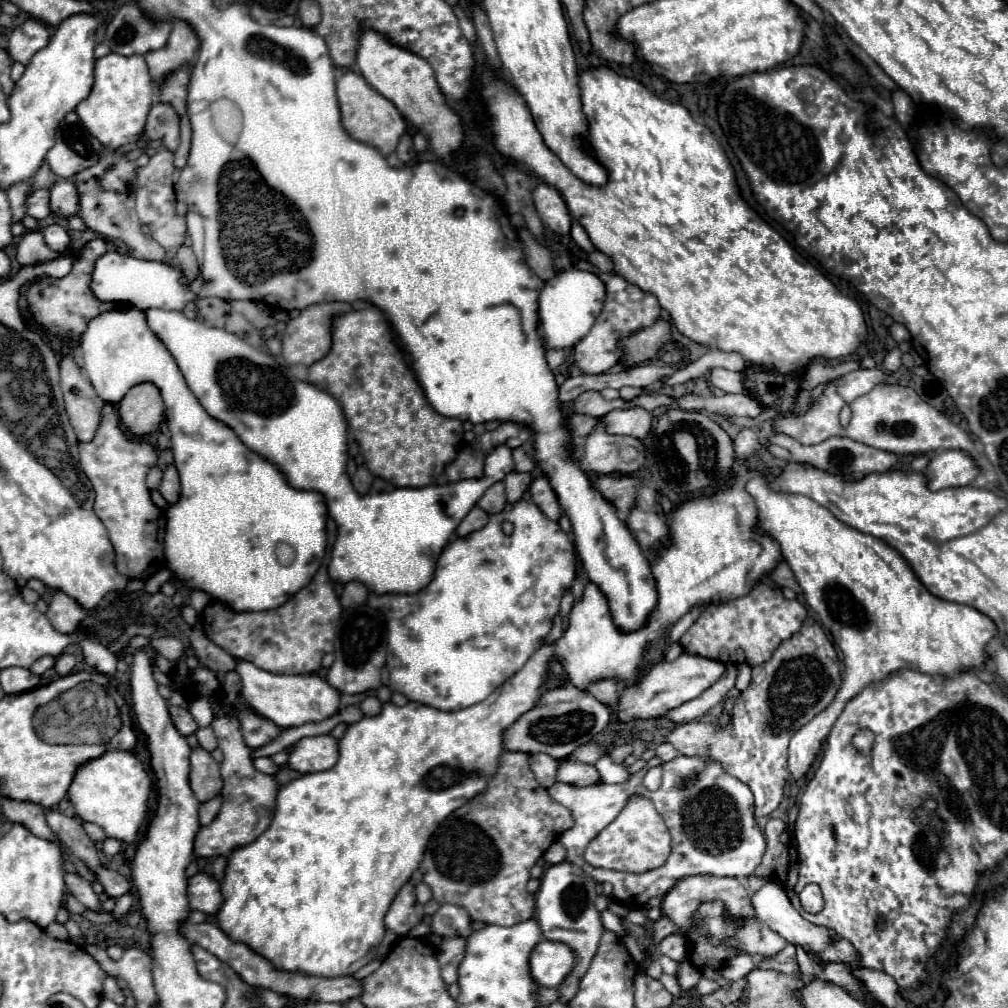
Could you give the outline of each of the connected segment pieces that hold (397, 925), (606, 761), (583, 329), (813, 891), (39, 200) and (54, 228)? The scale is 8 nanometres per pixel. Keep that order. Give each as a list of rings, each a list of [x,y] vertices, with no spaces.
[[[405,883],[391,903],[389,913],[385,915],[385,927],[397,935],[405,935],[411,927],[421,923],[423,919],[423,905],[417,903],[415,885]]]
[[[603,755],[597,763],[595,763],[599,775],[601,775],[601,781],[603,783],[623,783],[629,779],[629,771],[627,771],[627,765],[617,765],[609,759],[609,755]]]
[[[569,269],[549,279],[539,295],[539,329],[549,349],[573,347],[593,327],[599,311],[603,309],[605,287],[601,279],[587,271]]]
[[[807,885],[801,893],[799,893],[801,905],[807,913],[819,913],[823,909],[823,895],[819,885]]]
[[[35,189],[27,197],[27,215],[35,219],[45,219],[51,213],[49,209],[49,189]]]
[[[49,225],[49,227],[45,227],[43,229],[43,237],[45,237],[45,243],[53,251],[65,251],[65,249],[69,249],[69,233],[61,225]]]

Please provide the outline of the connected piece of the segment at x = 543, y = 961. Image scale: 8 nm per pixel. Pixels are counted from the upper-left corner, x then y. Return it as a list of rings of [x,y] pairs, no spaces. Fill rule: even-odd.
[[[541,941],[535,945],[529,957],[531,977],[539,987],[559,987],[561,981],[571,973],[575,953],[571,947],[559,941]]]

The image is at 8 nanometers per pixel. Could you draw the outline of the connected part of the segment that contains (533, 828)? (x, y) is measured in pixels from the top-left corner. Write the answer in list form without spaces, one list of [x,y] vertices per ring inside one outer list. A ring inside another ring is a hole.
[[[505,751],[499,757],[499,769],[489,781],[487,791],[469,799],[439,825],[421,861],[419,869],[423,873],[423,881],[433,889],[433,899],[465,907],[473,921],[517,925],[531,919],[535,911],[535,899],[525,889],[529,871],[557,836],[574,824],[572,819],[571,824],[557,824],[557,808],[562,808],[562,805],[555,803],[547,789],[537,783],[537,779],[531,775],[531,769],[527,767],[527,759],[529,755],[525,753]]]

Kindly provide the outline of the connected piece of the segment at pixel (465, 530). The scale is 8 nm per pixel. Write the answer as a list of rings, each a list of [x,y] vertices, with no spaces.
[[[473,507],[473,509],[467,513],[467,517],[459,523],[459,527],[457,527],[457,535],[463,537],[463,535],[469,535],[471,531],[477,531],[479,527],[483,527],[483,525],[487,523],[487,519],[489,519],[489,515],[487,515],[483,509]]]

